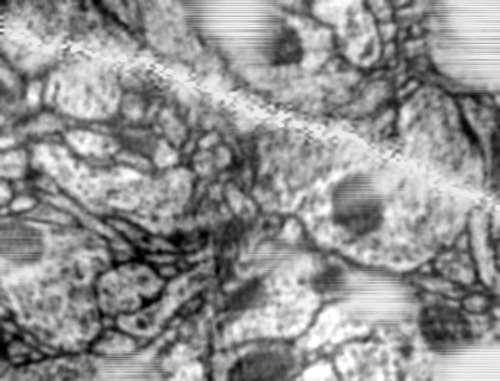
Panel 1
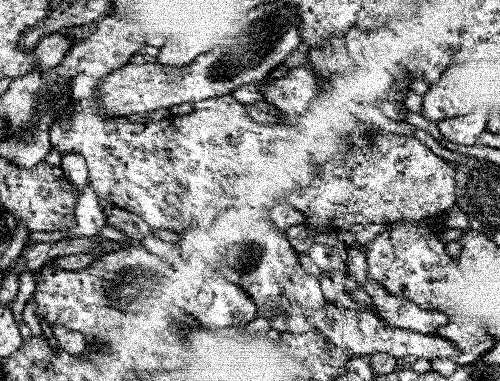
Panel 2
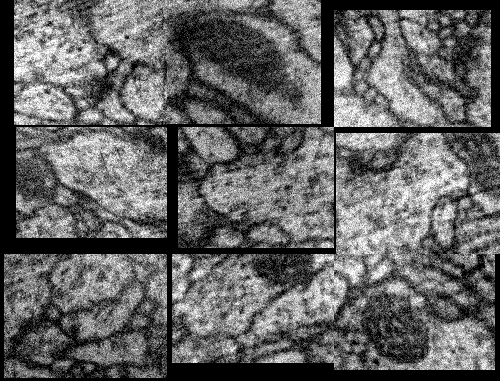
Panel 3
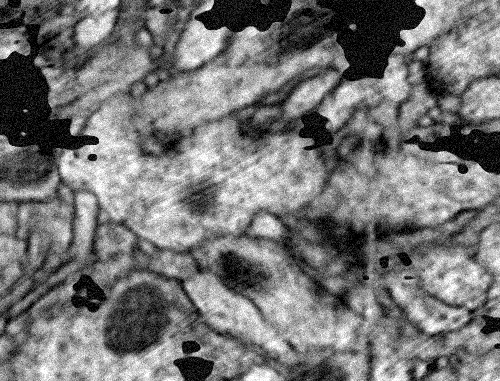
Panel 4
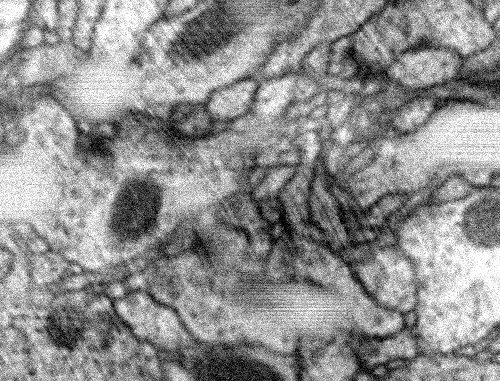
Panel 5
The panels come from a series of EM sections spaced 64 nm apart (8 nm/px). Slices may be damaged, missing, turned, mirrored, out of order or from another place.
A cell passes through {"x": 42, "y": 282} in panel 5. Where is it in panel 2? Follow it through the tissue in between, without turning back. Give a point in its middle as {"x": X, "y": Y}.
{"x": 129, "y": 225}

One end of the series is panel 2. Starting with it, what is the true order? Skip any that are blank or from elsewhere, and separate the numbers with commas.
2, 3, 4, 1, 5

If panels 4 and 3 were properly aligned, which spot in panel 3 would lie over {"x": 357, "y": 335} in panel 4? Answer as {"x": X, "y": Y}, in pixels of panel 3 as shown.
{"x": 180, "y": 320}

